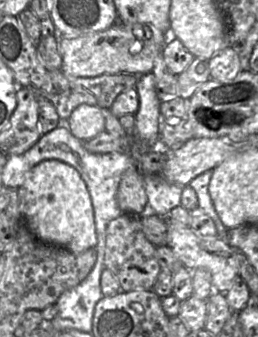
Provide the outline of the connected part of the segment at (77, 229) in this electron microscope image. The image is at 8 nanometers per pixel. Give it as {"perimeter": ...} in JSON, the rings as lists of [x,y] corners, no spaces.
{"perimeter":[[[60,160],[41,161],[27,173],[18,194],[23,219],[37,239],[74,253],[95,248],[97,235],[90,193],[74,167]]]}

